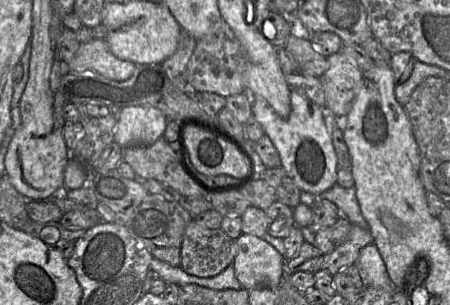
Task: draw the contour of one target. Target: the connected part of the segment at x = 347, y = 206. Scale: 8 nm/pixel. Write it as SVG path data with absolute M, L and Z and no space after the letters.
M335 184L330 189L315 195L315 201L327 199L337 205L341 214L346 217L352 225L368 228L367 222L361 213L354 186L343 188Z

